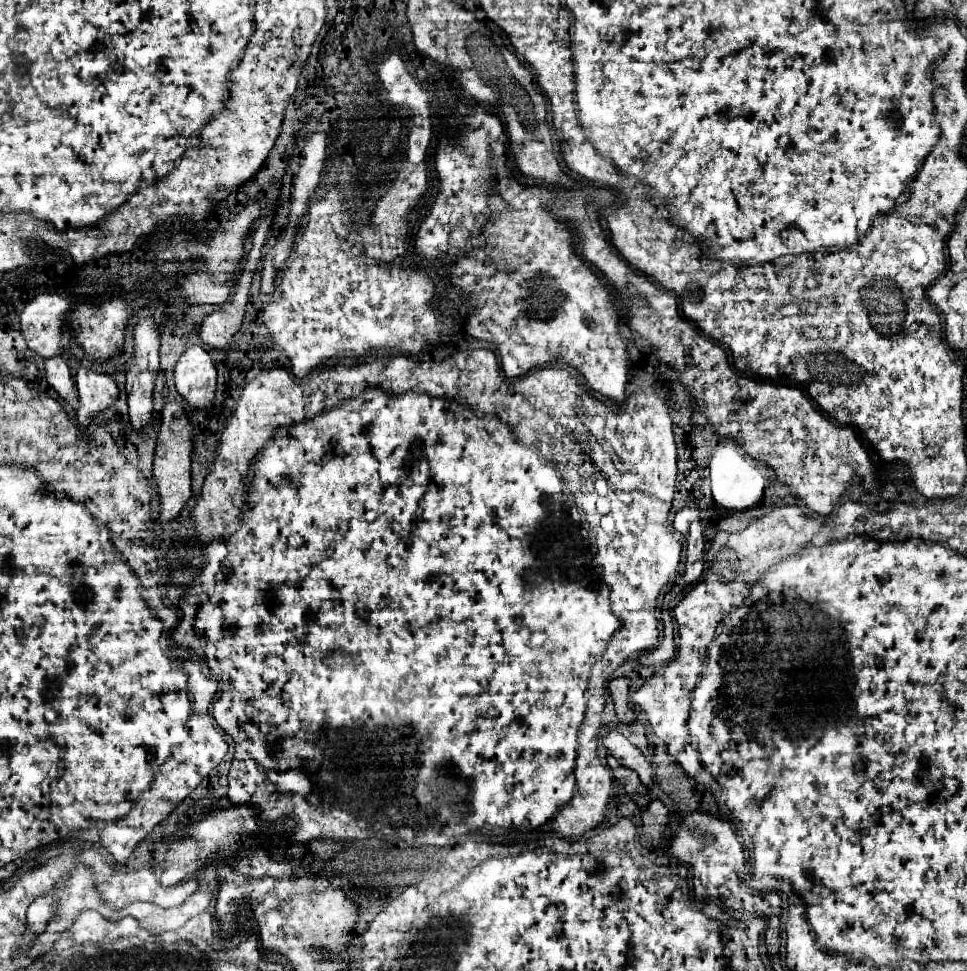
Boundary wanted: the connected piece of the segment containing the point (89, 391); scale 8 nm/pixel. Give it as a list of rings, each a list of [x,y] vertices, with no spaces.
[[[80,366],[76,372],[76,388],[80,396],[80,408],[76,414],[82,428],[90,424],[94,414],[106,410],[118,398],[118,388],[110,374],[92,372],[84,366]]]

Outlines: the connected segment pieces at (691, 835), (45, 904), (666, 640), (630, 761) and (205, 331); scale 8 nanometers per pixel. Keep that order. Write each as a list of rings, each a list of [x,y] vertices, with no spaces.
[[[694,812],[682,820],[682,828],[670,842],[670,854],[680,862],[688,862],[694,869],[693,884],[696,898],[716,898],[728,908],[734,908],[742,914],[758,914],[764,918],[778,918],[782,905],[781,897],[775,893],[756,892],[744,886],[738,878],[738,871],[744,867],[745,855],[742,844],[732,832],[730,824],[714,816]]]
[[[40,896],[36,902],[30,904],[30,908],[26,912],[26,920],[28,920],[32,932],[42,932],[44,930],[48,920],[54,916],[52,904],[54,902],[50,900],[50,896]]]
[[[666,628],[660,644],[652,652],[646,652],[646,654],[640,656],[640,664],[642,666],[660,666],[660,664],[666,664],[668,660],[672,660],[672,656],[674,656],[672,632]]]
[[[612,730],[610,734],[604,736],[604,746],[608,748],[608,752],[622,764],[628,766],[632,770],[636,770],[636,774],[640,776],[642,784],[652,788],[652,766],[648,764],[646,756],[632,744],[628,742],[618,730]]]
[[[246,288],[246,300],[230,300],[230,304],[222,304],[220,310],[210,312],[202,322],[200,338],[214,348],[226,346],[232,334],[238,332],[242,324],[246,302],[248,302],[248,288]]]

